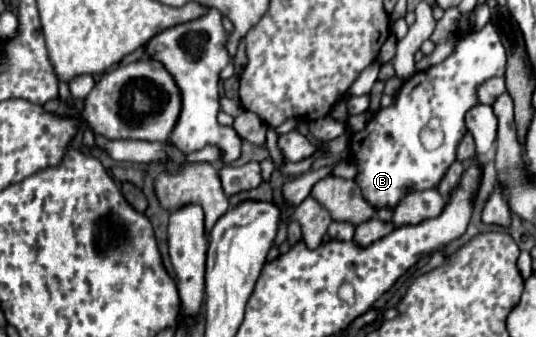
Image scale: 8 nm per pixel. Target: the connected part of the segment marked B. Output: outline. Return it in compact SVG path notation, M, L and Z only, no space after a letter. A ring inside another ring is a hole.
M492 24L480 32L466 34L452 56L442 64L434 64L424 72L416 72L410 80L398 90L394 104L382 108L366 124L364 130L352 134L352 156L356 154L358 176L356 182L362 188L364 198L372 206L390 206L394 208L398 200L406 194L406 188L414 184L418 190L434 188L442 180L448 166L456 160L456 146L466 134L464 114L478 104L476 88L492 78L502 76L506 68L506 50L500 42L500 36ZM430 118L440 118L440 142L436 148L424 146L422 130Z

